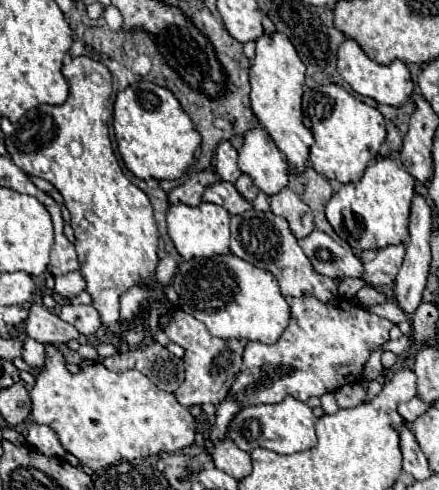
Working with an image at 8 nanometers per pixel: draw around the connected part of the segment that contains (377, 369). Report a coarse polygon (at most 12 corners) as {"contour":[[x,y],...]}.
{"contour":[[375,350],[365,364],[363,378],[376,380],[383,366],[382,350]]}

